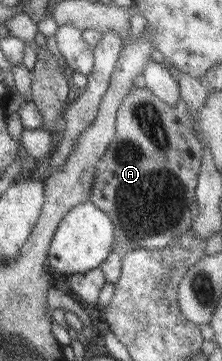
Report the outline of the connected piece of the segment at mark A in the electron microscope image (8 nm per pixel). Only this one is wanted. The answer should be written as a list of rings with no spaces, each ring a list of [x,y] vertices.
[[[131,87],[127,95],[123,97],[119,107],[116,111],[116,120],[115,120],[115,133],[114,139],[109,143],[105,153],[103,153],[101,159],[95,163],[95,169],[93,174],[93,181],[91,185],[91,191],[89,195],[88,201],[93,203],[97,209],[101,209],[103,213],[106,213],[111,220],[113,225],[112,234],[113,234],[113,245],[117,247],[117,254],[119,257],[125,254],[127,250],[131,250],[133,248],[143,248],[143,249],[159,249],[165,247],[167,243],[169,243],[170,239],[173,235],[178,235],[183,232],[189,232],[190,224],[192,223],[192,215],[189,211],[189,205],[193,203],[194,197],[194,189],[196,186],[196,179],[198,176],[199,166],[201,165],[201,156],[202,149],[197,139],[197,135],[195,135],[195,131],[193,131],[193,119],[189,117],[189,111],[187,111],[187,107],[185,107],[185,103],[181,103],[181,99],[178,99],[177,103],[171,107],[171,105],[167,105],[162,101],[159,101],[149,90],[145,88],[135,88]]]

